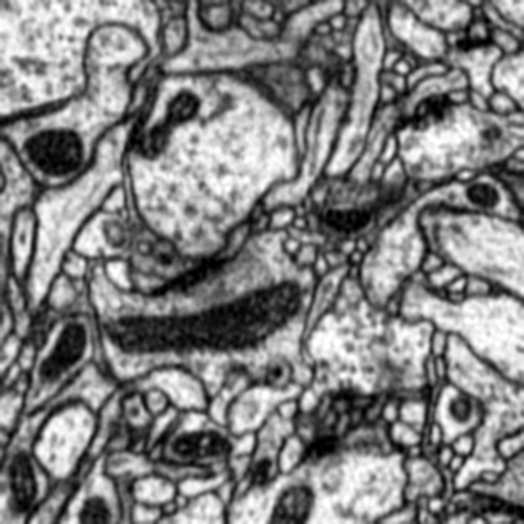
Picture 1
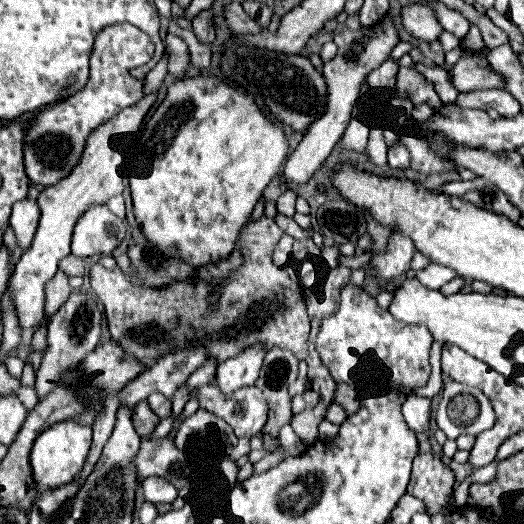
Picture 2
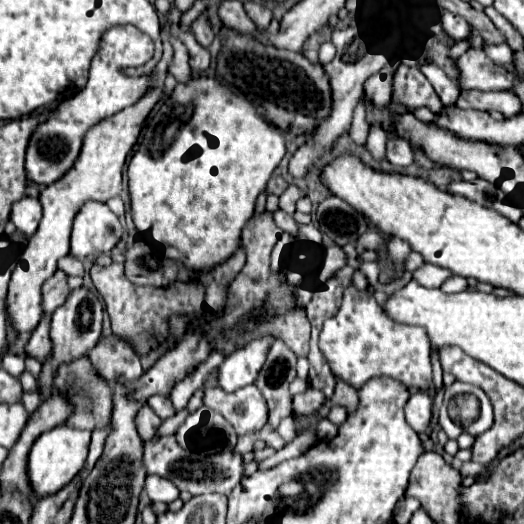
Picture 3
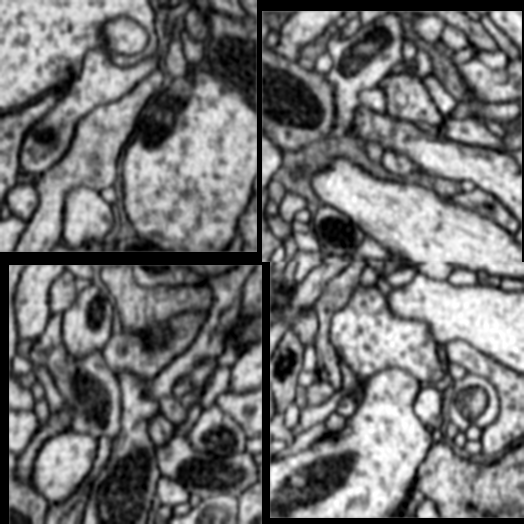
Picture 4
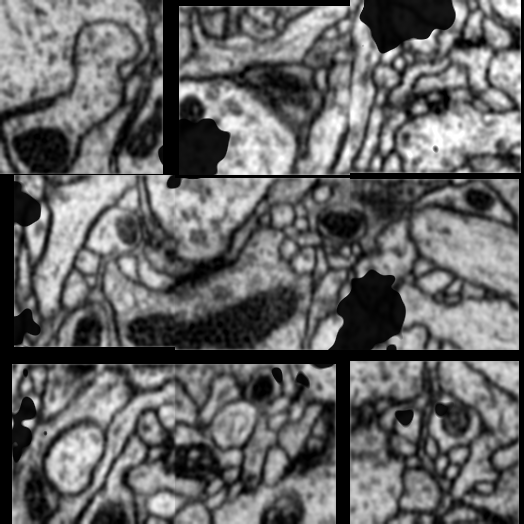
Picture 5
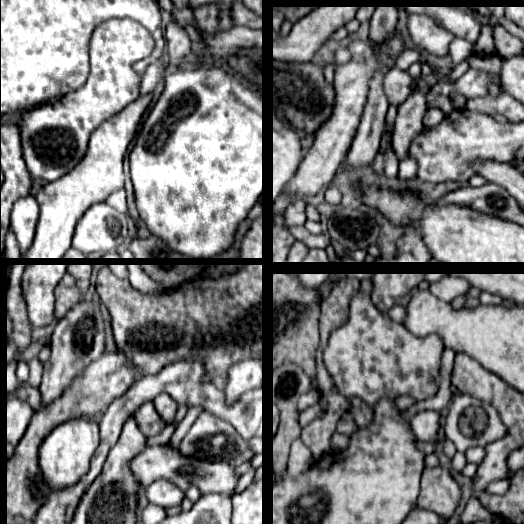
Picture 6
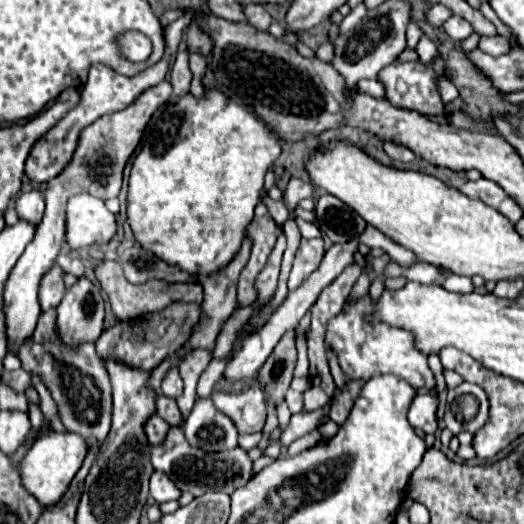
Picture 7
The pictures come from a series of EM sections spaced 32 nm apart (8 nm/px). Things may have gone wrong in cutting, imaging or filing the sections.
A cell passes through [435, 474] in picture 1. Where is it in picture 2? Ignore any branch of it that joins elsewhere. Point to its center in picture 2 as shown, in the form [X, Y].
[431, 480]

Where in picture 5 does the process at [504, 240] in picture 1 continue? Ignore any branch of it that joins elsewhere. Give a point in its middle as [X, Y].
[476, 249]

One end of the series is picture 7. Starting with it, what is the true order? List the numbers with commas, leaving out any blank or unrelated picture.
7, 4, 3, 2, 6, 5, 1

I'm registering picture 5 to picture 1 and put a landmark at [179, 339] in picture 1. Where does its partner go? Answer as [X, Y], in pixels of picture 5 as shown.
[179, 342]

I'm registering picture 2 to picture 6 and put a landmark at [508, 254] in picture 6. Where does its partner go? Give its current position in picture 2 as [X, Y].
[497, 247]

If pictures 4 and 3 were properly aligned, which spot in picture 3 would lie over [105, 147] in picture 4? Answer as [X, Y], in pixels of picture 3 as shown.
[111, 157]

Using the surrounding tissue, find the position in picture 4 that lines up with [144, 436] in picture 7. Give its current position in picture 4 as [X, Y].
[153, 439]

